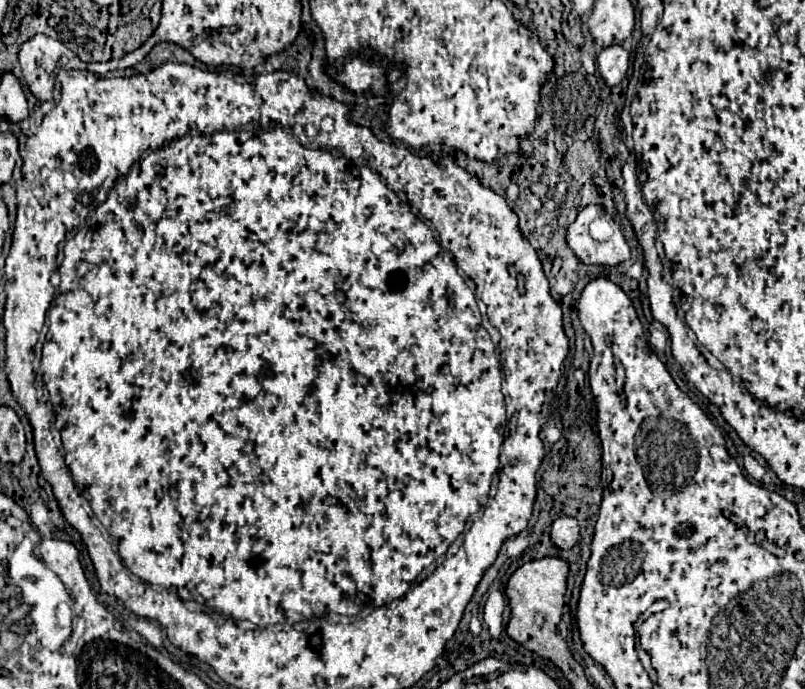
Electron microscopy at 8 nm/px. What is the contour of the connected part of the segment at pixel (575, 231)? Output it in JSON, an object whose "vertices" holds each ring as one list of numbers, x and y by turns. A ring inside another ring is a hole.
{"vertices":[[588,205,584,207,576,221,568,227,568,245,574,251,574,255,586,263,586,265,604,265,604,267,614,267,618,263,624,263,630,259,630,249,622,237,622,231,616,229,612,239,606,243,598,243,596,239,590,237,588,225,604,215,604,209,600,205]]}

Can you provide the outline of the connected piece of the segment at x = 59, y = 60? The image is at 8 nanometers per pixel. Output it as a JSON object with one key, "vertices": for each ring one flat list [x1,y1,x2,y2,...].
{"vertices":[[34,35,18,53,22,75,38,101,50,101,54,77,60,69,84,69,84,63,62,43,48,35]]}

